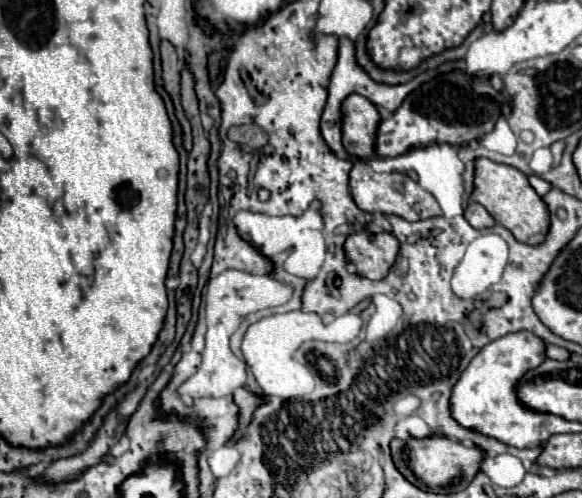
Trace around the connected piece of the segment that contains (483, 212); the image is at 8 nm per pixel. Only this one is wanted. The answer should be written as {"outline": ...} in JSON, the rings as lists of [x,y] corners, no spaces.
{"outline":[[[472,202],[468,204],[468,208],[464,210],[464,218],[474,226],[474,228],[490,228],[496,224],[496,220],[488,214],[488,210],[478,204],[478,202]]]}

